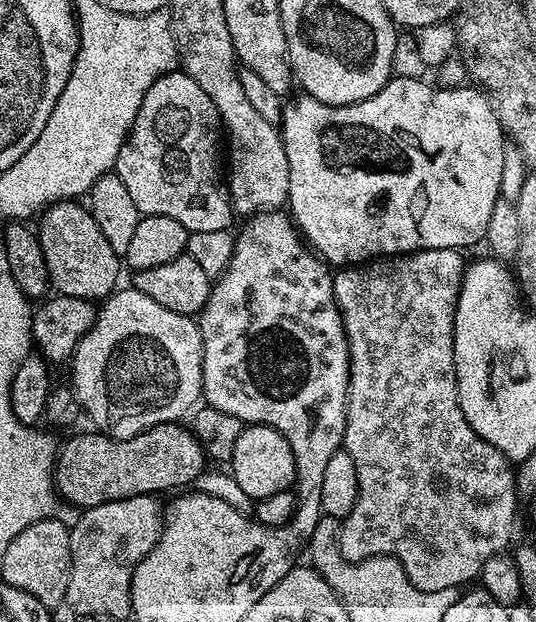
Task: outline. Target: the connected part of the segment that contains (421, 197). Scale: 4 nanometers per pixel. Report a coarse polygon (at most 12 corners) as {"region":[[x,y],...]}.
{"region":[[480,87],[284,101],[287,208],[326,264],[484,237]]}

